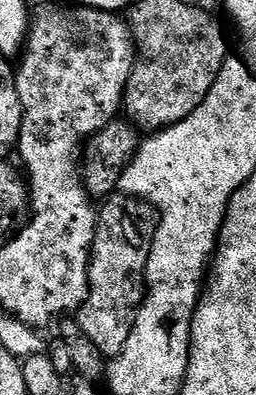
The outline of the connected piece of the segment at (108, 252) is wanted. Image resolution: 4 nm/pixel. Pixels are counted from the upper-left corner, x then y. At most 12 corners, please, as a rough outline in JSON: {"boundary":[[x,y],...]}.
{"boundary":[[116,193],[95,230],[77,312],[103,356],[121,353],[147,290],[157,212]]}

